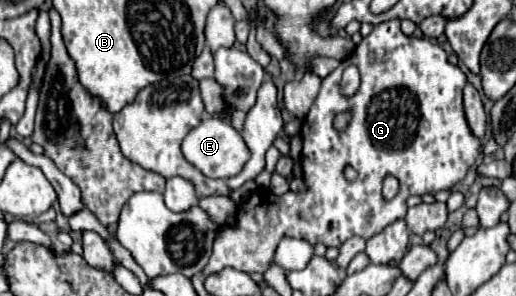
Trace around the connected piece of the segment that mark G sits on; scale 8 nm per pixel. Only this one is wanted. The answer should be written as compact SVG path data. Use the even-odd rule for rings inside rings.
M393 19L389 23L381 23L373 27L373 31L363 37L363 41L355 47L353 55L349 59L343 59L341 65L323 79L321 91L311 105L311 111L307 113L303 127L301 127L301 139L303 139L303 151L301 151L301 167L303 167L303 181L307 185L307 193L285 193L281 197L269 195L269 191L259 189L255 195L251 195L239 209L237 223L225 225L217 233L217 243L213 243L213 255L203 271L203 275L221 271L223 267L235 267L239 271L251 273L259 271L263 273L271 261L275 247L283 235L307 239L311 245L323 243L325 247L341 247L343 241L349 237L363 237L369 239L383 231L389 223L403 219L407 205L405 199L409 195L435 195L441 189L453 189L459 181L465 179L469 167L477 163L481 141L473 135L463 109L463 87L467 83L465 73L451 65L447 59L447 53L441 45L431 43L429 39L421 37L407 37L399 29L399 19ZM347 65L355 65L361 71L361 87L355 97L347 99L339 93L339 81L341 73ZM349 111L351 121L343 131L337 131L333 125L333 119L341 113ZM345 167L353 167L357 171L357 179L349 181L345 179L343 171ZM387 175L393 175L399 179L399 193L393 199L383 199L381 185Z

